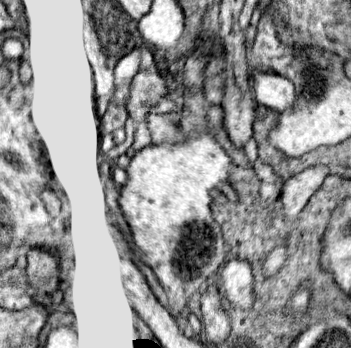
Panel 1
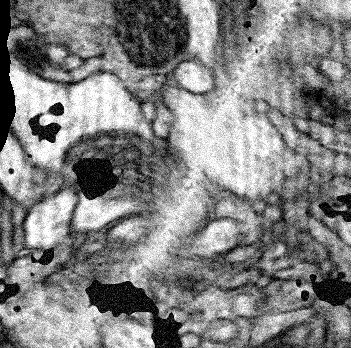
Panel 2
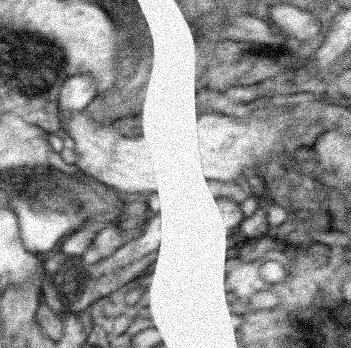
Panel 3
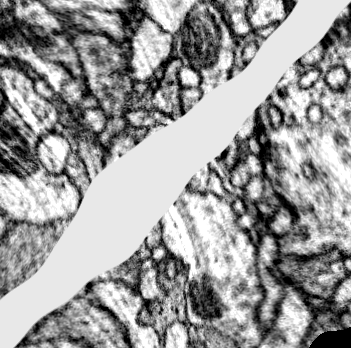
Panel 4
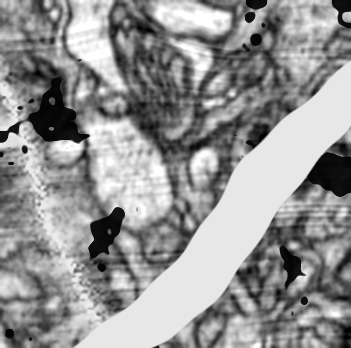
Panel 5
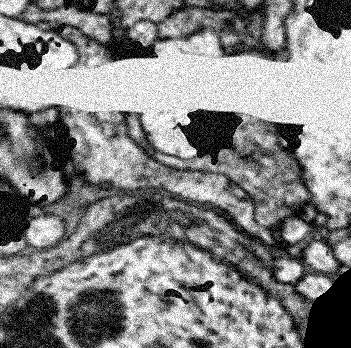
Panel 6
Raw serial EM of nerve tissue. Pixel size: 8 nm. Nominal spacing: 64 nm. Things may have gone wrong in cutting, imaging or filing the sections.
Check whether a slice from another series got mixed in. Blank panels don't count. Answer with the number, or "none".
6

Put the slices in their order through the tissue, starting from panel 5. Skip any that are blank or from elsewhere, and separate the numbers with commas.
5, 2, 3, 4, 1

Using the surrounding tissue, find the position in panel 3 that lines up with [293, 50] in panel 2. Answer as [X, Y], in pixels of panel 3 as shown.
[228, 6]

